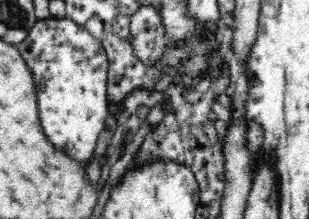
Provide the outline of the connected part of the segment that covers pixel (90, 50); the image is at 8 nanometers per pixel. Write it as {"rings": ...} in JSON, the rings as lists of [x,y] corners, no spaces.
{"rings":[[[49,17],[37,20],[16,46],[37,82],[37,103],[45,133],[71,157],[88,161],[109,115],[108,57],[101,42],[83,25],[67,17]]]}

